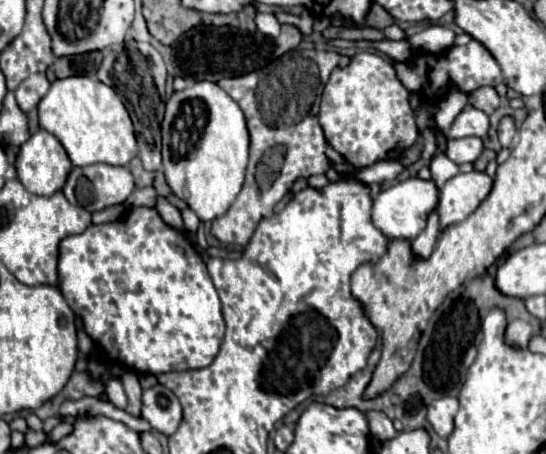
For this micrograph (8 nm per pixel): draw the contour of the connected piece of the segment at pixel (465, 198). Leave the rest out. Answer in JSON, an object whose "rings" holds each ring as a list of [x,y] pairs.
{"rings":[[[479,171],[459,173],[451,177],[441,189],[441,199],[437,207],[441,231],[453,223],[467,219],[487,197],[491,185],[493,179],[487,173],[479,173]]]}

